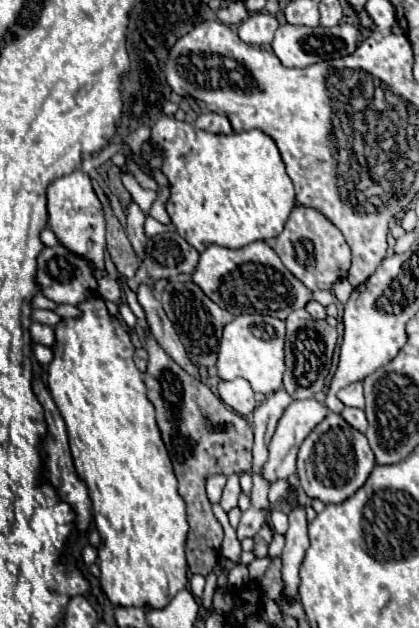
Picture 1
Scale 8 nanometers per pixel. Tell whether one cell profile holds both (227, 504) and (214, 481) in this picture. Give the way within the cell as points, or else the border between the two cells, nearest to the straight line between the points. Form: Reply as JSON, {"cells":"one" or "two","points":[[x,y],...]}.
{"cells":"two","points":[[218,503],[221,500],[222,492],[225,488],[225,485],[227,484],[228,477]]}

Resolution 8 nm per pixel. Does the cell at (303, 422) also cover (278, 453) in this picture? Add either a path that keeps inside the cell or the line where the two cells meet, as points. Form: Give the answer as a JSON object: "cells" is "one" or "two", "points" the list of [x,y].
{"cells":"one","points":[[298,416]]}

